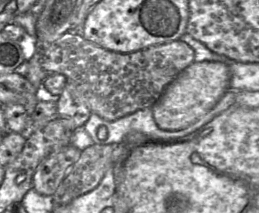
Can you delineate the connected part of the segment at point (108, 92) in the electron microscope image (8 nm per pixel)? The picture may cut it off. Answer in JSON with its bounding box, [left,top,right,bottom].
[22,31,194,121]

